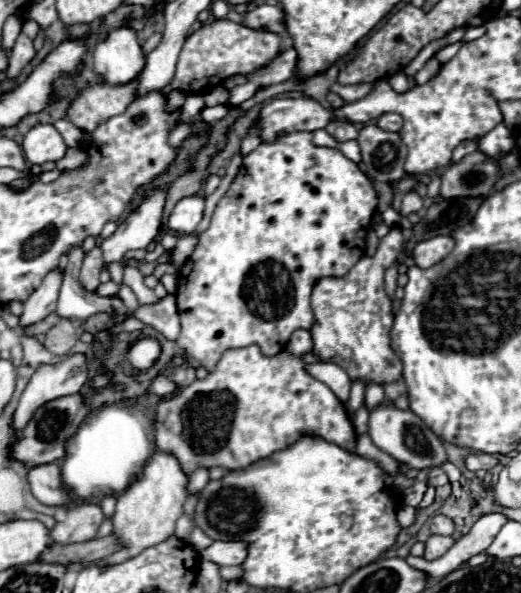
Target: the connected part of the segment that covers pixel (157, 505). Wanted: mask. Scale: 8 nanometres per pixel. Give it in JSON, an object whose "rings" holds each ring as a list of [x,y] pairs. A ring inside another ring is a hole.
{"rings":[[[156,450],[150,456],[150,462],[146,462],[142,478],[136,480],[132,486],[128,486],[124,494],[118,498],[112,522],[114,522],[114,534],[118,534],[120,544],[124,544],[122,550],[114,552],[104,560],[98,560],[96,564],[106,566],[106,564],[124,562],[140,554],[144,548],[160,544],[168,536],[172,536],[176,528],[176,520],[184,512],[182,506],[188,496],[186,486],[188,486],[188,474],[182,470],[182,466],[178,466],[178,458],[174,458],[174,454]]]}

